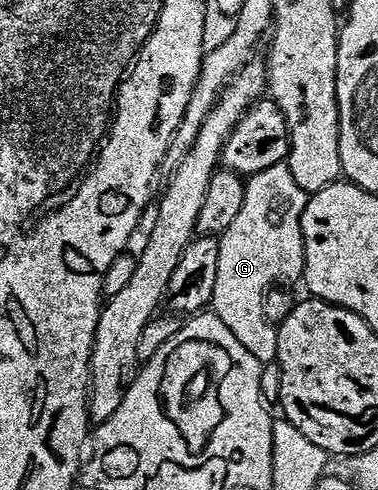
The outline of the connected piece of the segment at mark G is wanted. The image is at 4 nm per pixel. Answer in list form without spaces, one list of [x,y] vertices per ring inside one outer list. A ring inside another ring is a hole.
[[[286,162],[253,175],[246,182],[244,208],[232,228],[220,239],[220,268],[212,313],[228,324],[228,332],[263,364],[278,360],[278,331],[266,326],[266,293],[277,282],[294,282],[306,273],[306,249],[302,239],[302,217],[308,195],[296,184]]]

